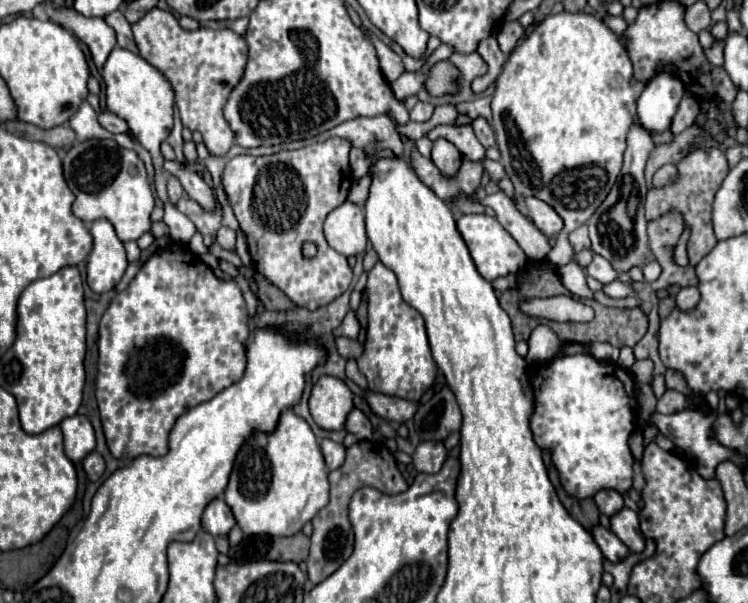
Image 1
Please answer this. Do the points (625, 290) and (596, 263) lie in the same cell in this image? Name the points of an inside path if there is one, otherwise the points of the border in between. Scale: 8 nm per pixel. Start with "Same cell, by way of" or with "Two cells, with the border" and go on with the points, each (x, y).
Two cells, with the border (604, 285), (607, 285), (608, 283), (612, 283), (612, 281), (617, 280)

